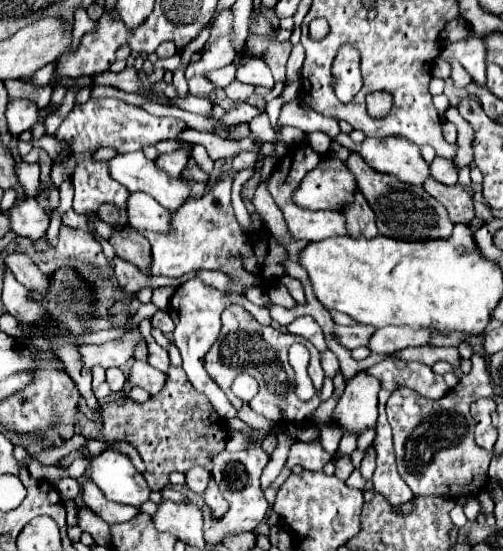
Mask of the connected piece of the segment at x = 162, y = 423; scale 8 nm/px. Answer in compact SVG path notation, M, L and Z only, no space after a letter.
M171 367L165 375L167 383L161 393L145 403L135 403L131 399L113 399L107 401L103 409L99 403L93 403L93 409L101 411L106 441L127 441L139 451L147 467L145 479L151 491L161 491L165 485L169 485L169 475L173 471L185 473L195 465L211 469L211 455L223 451L227 441L227 429L219 427L223 419L219 419L207 397L195 391L185 371Z

